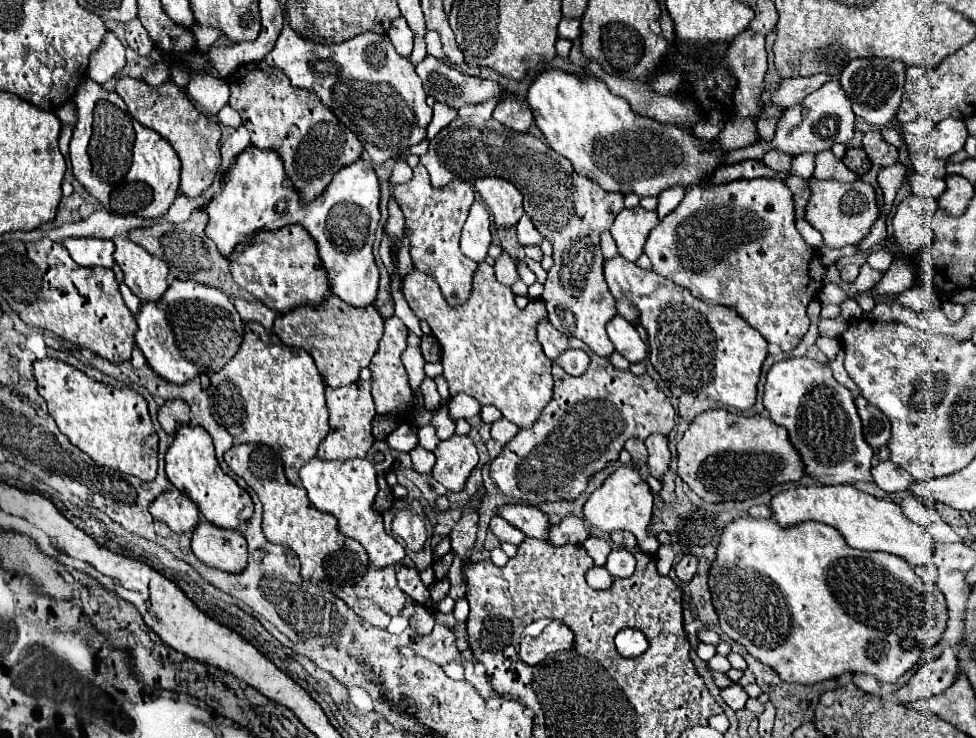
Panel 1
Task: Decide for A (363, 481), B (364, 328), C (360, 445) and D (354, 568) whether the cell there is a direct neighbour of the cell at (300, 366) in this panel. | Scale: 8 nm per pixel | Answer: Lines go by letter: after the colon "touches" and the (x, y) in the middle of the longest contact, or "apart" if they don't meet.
A: touches (302, 467)
B: touches (306, 351)
C: touches (328, 421)
D: touches (278, 455)

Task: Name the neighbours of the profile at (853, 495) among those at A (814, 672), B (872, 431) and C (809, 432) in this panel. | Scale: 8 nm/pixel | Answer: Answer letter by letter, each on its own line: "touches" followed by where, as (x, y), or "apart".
A: touches (843, 538)
B: apart
C: touches (843, 483)

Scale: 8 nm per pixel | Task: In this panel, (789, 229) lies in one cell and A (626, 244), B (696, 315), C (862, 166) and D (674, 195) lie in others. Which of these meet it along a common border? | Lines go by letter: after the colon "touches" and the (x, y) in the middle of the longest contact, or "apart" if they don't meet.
A: touches (648, 236)
B: touches (711, 303)
C: apart
D: touches (675, 207)

